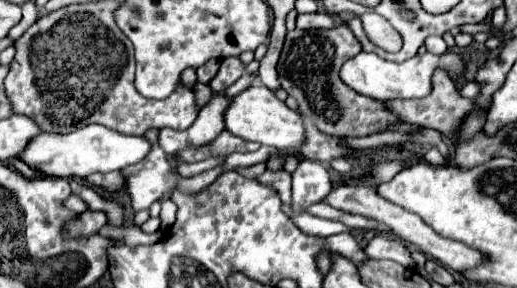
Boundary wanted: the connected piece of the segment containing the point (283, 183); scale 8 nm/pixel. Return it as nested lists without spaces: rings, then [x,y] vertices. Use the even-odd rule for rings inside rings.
[[[267,169],[261,178],[257,178],[261,184],[267,184],[267,186],[273,186],[281,200],[285,204],[291,202],[291,174],[289,172],[272,172]]]

